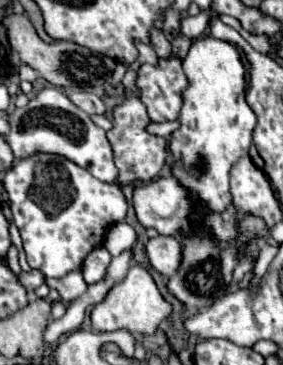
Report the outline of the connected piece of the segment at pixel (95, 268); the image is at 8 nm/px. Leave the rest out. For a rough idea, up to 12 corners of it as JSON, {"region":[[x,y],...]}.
{"region":[[92,255],[82,265],[90,285],[106,273],[110,255]]}

